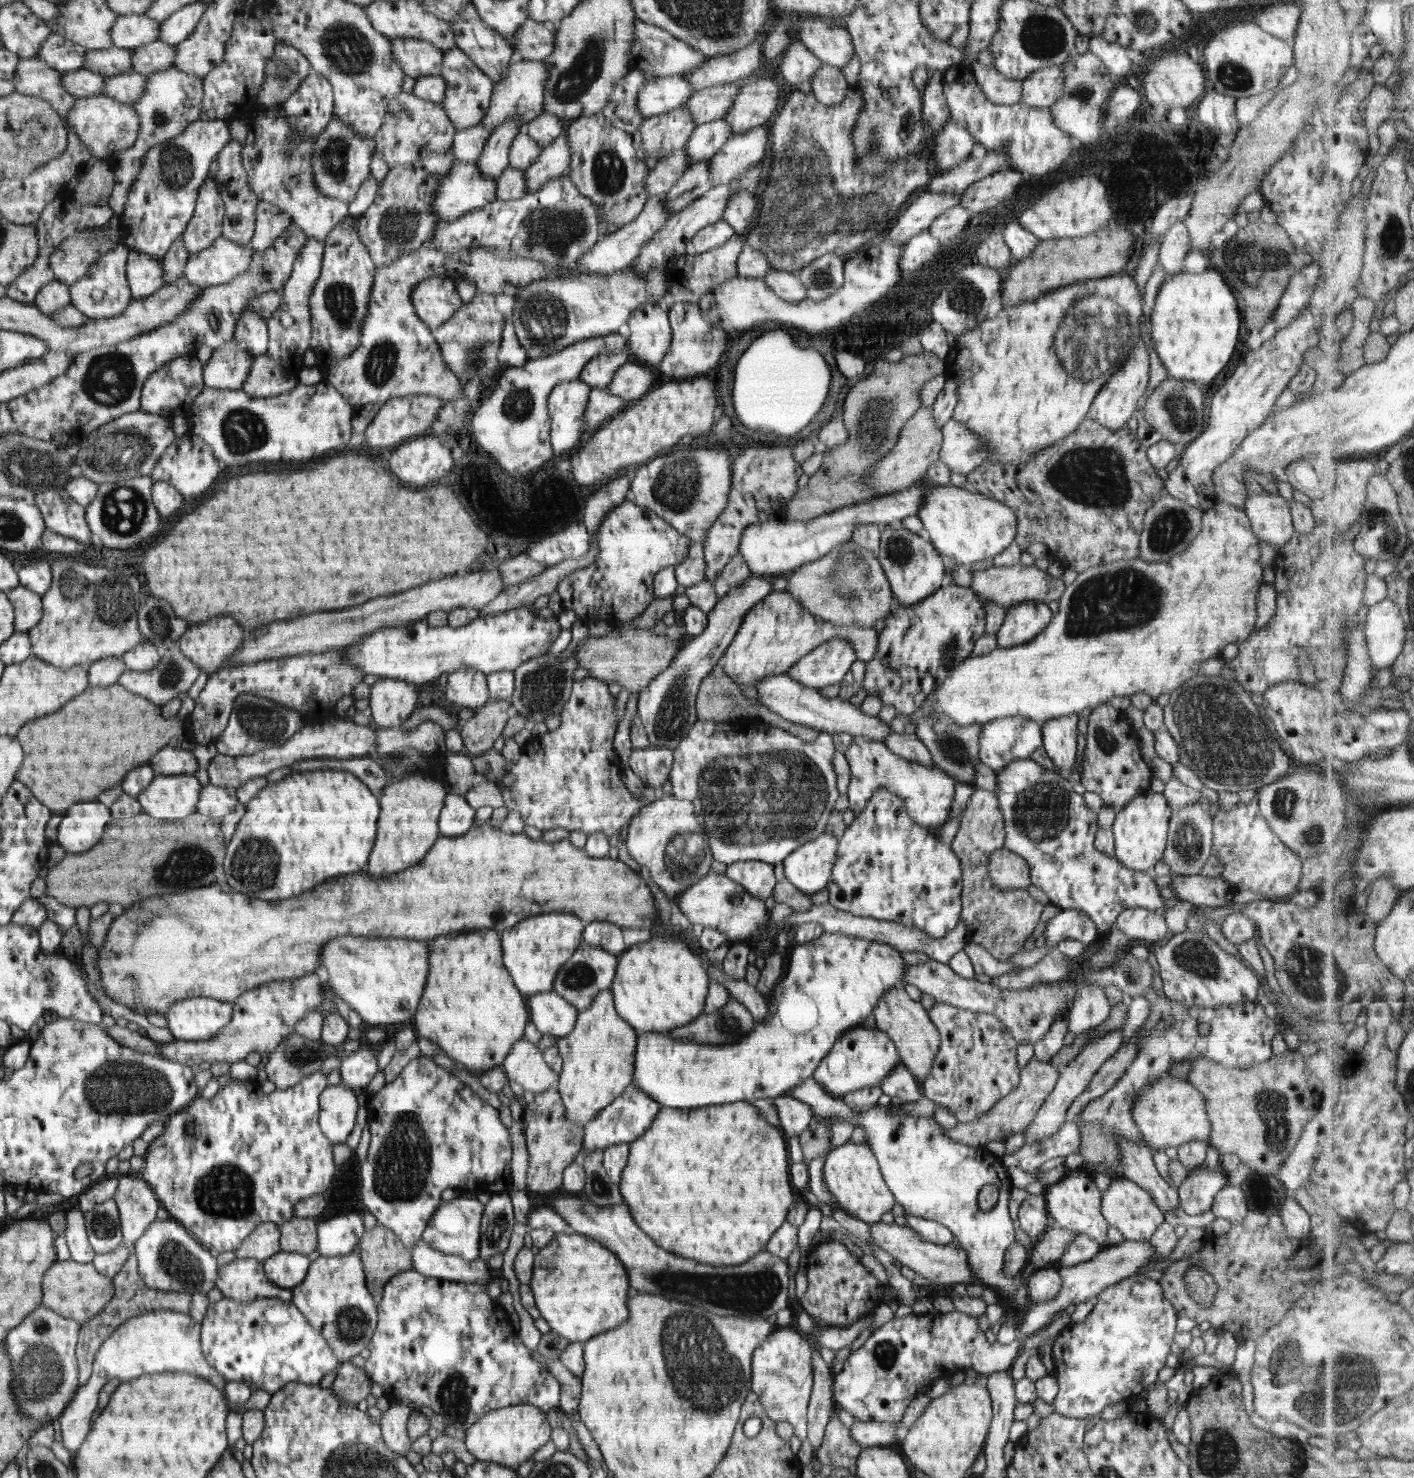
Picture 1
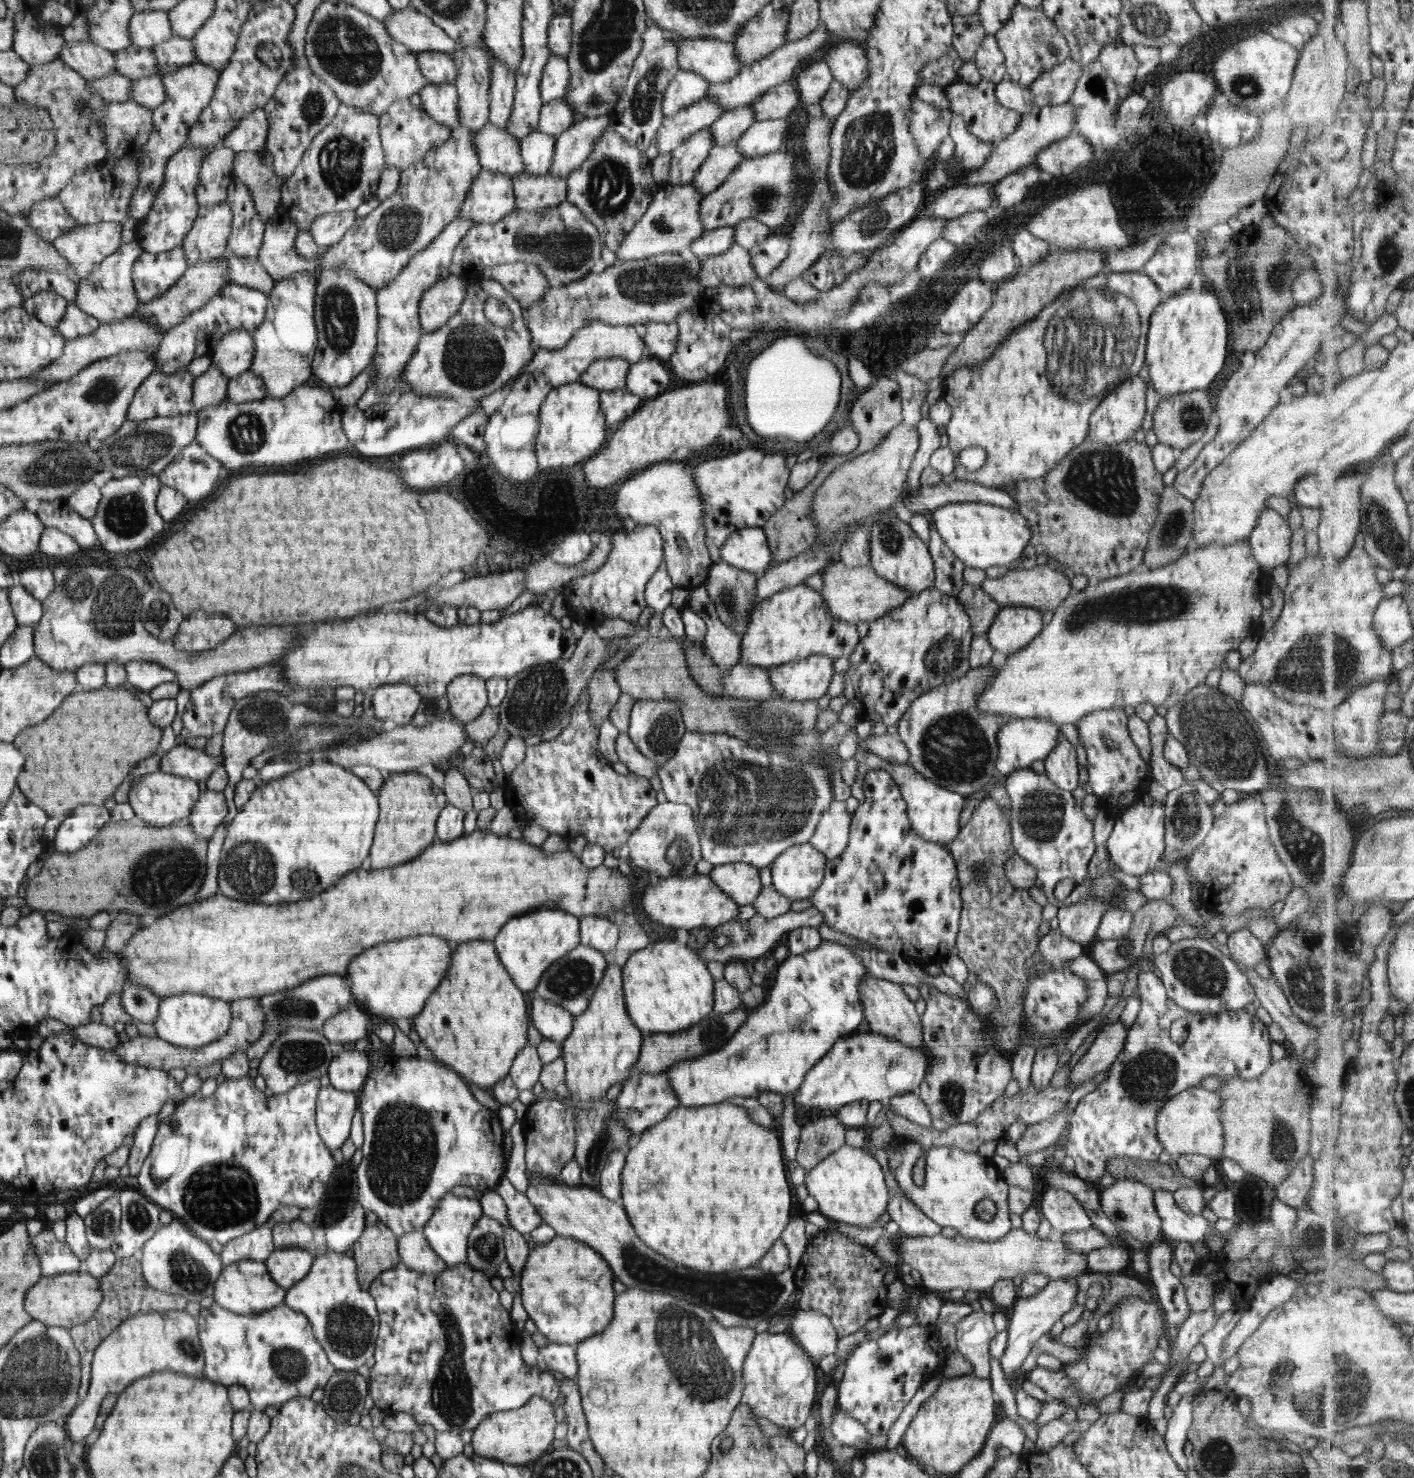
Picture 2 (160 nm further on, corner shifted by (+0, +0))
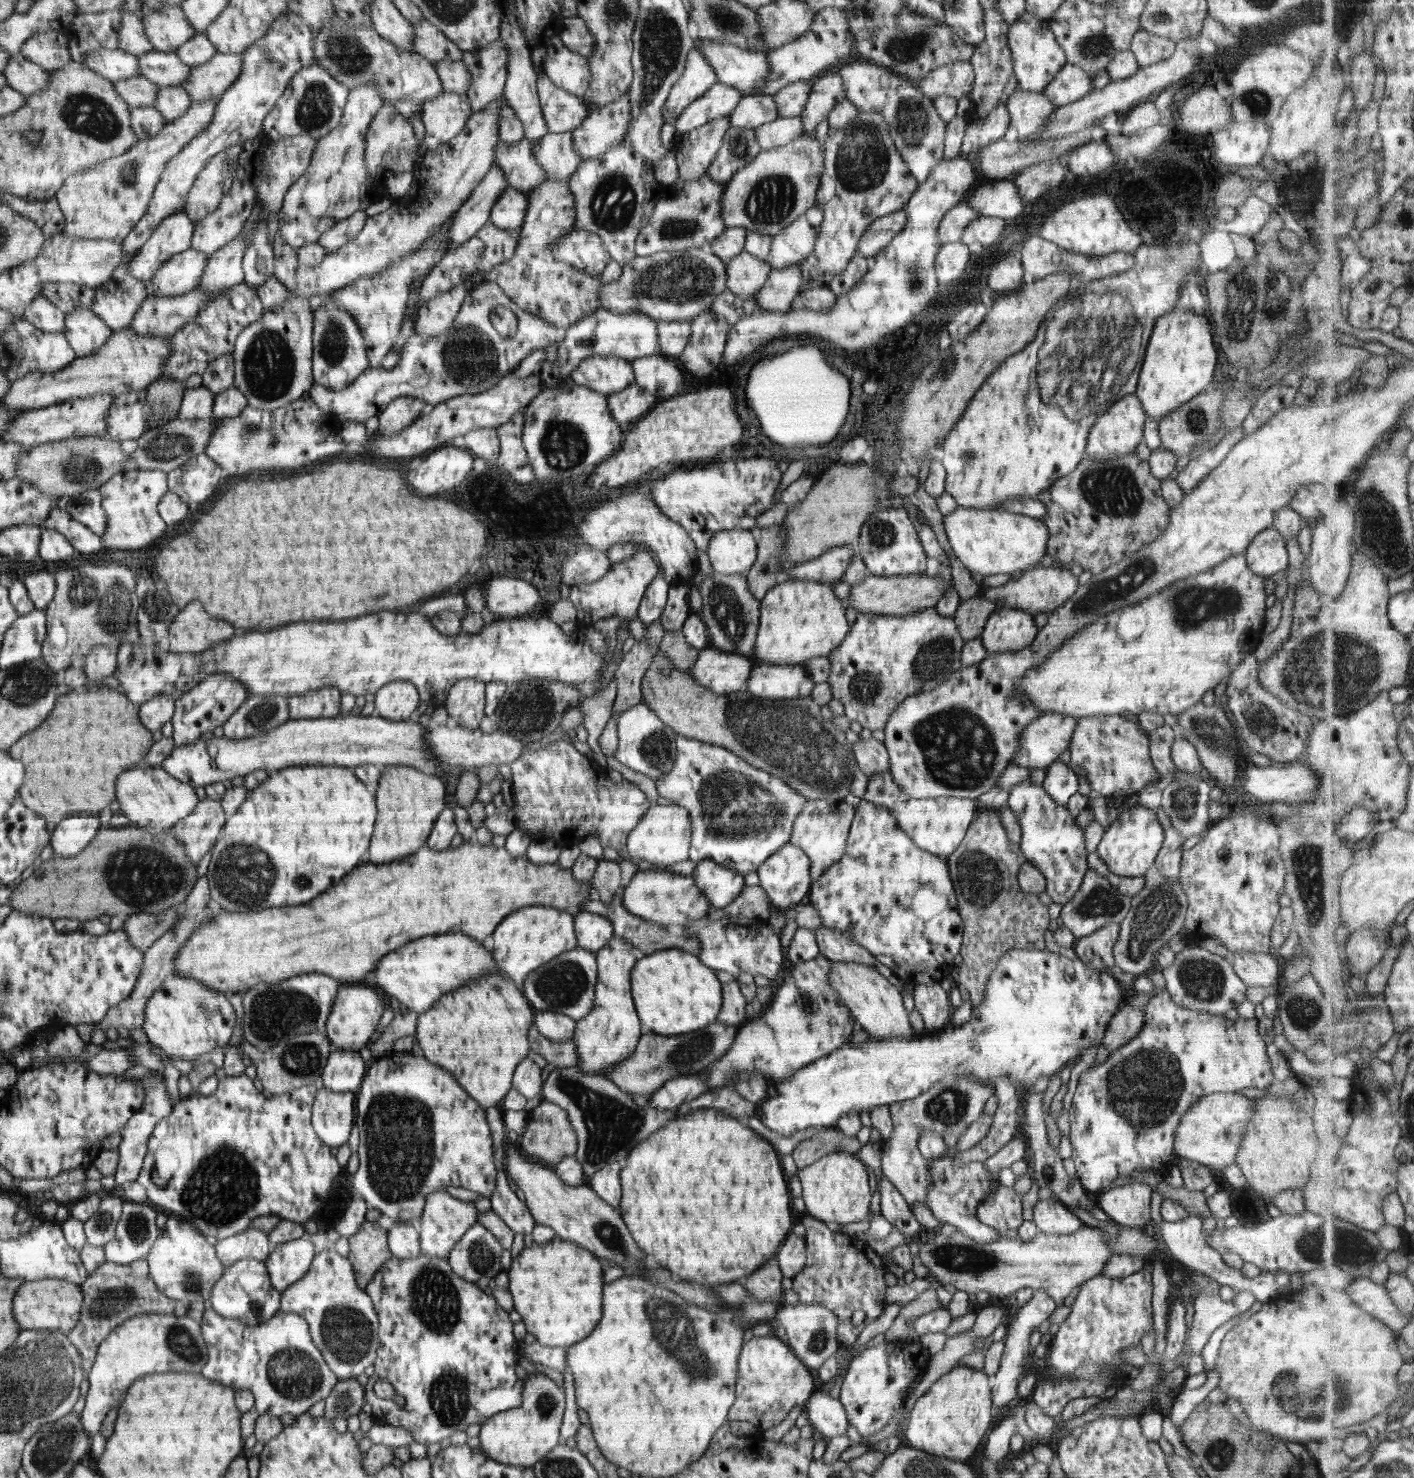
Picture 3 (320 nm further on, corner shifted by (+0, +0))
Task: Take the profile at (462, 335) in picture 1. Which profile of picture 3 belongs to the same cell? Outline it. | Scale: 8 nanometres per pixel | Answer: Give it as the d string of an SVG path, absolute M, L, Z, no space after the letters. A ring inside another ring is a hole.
M486 280L479 284L472 292L466 296L465 303L462 304L457 318L444 334L439 335L435 340L429 336L414 334L401 348L400 359L397 365L392 369L382 367L368 367L363 370L350 386L342 390L334 390L321 384L314 384L310 389L310 398L326 412L337 417L341 424L346 421L365 422L371 416L377 416L384 408L388 407L390 402L398 397L415 396L422 399L431 407L435 404L444 402L453 397L460 395L474 395L488 391L496 386L497 382L505 375L506 372L514 371L520 362L526 358L526 355L537 348L548 348L558 340L558 328L550 321L543 320L523 308L516 305L507 294L495 282ZM497 306L505 306L512 310L516 315L517 332L513 336L504 337L496 332L490 320L490 313Z

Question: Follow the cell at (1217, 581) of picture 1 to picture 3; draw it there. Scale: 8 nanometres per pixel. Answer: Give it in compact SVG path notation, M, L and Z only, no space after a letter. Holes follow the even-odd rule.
M1242 553L1230 556L1218 567L1178 582L1180 586L1174 583L1134 606L1115 610L1085 626L1060 649L1047 656L1042 664L1035 664L1023 673L1017 695L1026 697L1044 713L1058 713L1077 719L1094 715L1121 715L1123 711L1137 716L1142 711L1178 715L1200 702L1209 690L1214 690L1222 680L1227 679L1243 658L1252 654L1263 640L1267 610L1265 580L1250 571L1245 553Z

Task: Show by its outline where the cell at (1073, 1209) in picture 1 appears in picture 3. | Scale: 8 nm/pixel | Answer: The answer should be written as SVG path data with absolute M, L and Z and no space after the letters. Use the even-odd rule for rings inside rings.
M1058 1200L1038 1201L1033 1207L1033 1216L1038 1232L1044 1234L1068 1235L1084 1226L1075 1213Z

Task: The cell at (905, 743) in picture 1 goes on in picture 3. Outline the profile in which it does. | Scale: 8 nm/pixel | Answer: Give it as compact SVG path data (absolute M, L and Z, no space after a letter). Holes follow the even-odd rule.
M870 737L861 739L853 744L853 755L859 769L866 777L884 773L889 770L890 759L882 741Z

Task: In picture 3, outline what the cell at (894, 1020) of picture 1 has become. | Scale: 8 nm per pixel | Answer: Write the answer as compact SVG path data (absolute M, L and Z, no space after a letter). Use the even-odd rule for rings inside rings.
M836 962L831 964L830 983L840 995L844 1005L850 1009L856 1022L868 1032L872 1039L910 1041L917 1037L909 1022L909 1015L903 1006L902 995L894 984L890 984L875 966L857 962Z

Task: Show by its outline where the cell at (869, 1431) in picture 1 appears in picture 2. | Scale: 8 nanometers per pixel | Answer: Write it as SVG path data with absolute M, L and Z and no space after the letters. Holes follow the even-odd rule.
M842 1409L833 1412L831 1422L833 1440L842 1446L855 1446L865 1451L867 1442L872 1436L868 1429L855 1418L848 1416Z

